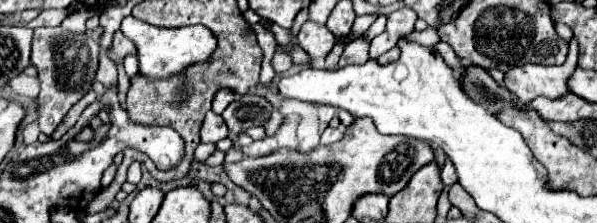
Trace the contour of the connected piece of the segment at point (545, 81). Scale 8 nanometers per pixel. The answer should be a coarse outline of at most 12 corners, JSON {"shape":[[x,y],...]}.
{"shape":[[579,48],[559,67],[527,63],[505,71],[503,87],[521,103],[563,97]]}

